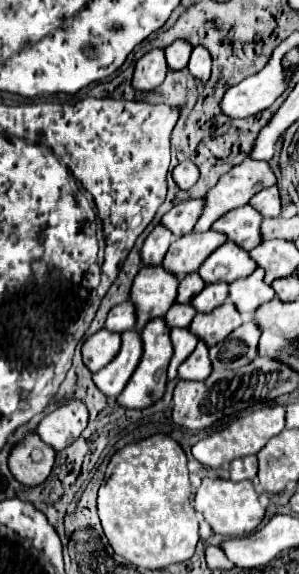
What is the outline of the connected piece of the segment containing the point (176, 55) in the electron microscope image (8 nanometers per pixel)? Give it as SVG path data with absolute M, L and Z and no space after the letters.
M176 39L172 45L168 45L164 51L166 51L166 61L168 61L168 67L172 69L184 69L188 65L188 59L190 59L190 53L192 53L192 43L190 41L184 41L184 39Z

